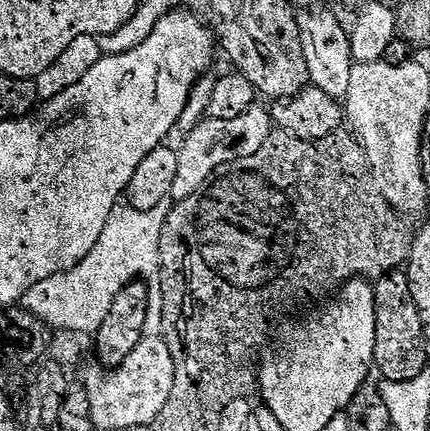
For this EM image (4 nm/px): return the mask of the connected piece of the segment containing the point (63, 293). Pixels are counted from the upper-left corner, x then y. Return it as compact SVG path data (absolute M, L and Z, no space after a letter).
M170 201L152 207L152 211L136 211L129 203L119 203L112 215L108 215L104 235L96 239L96 247L92 247L76 267L44 279L44 283L36 283L36 287L28 287L20 302L21 308L36 315L51 330L63 329L66 335L93 335L124 287L139 279L153 278L159 272L160 235L171 208Z

